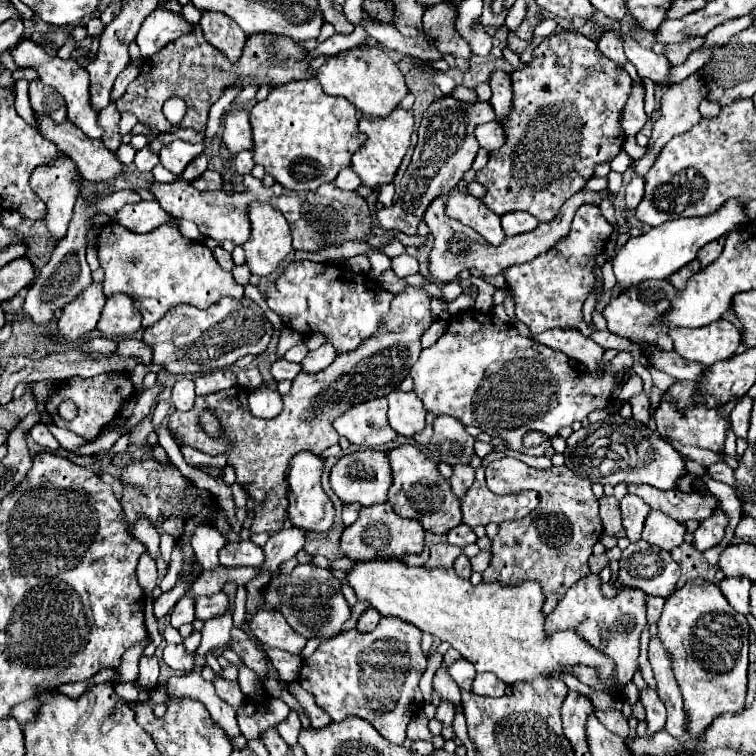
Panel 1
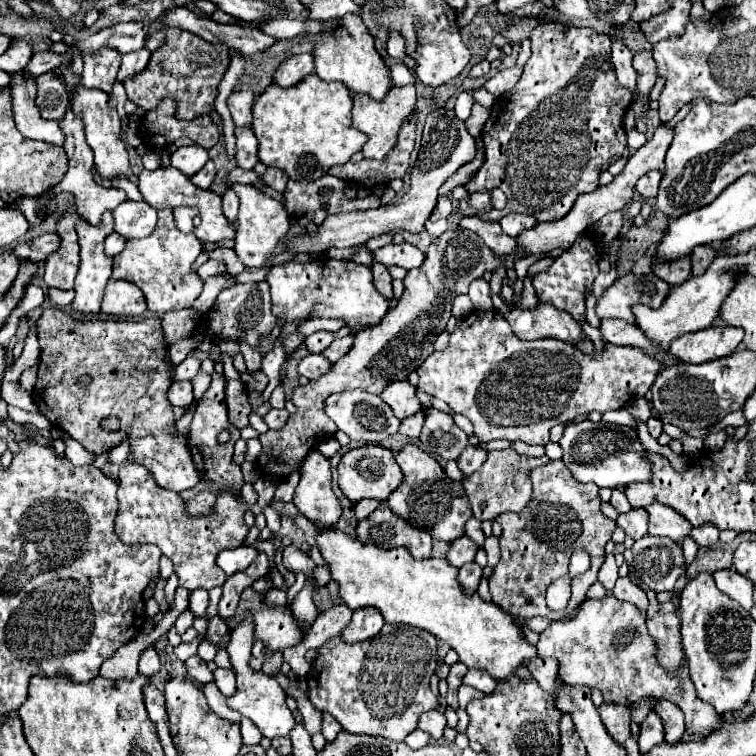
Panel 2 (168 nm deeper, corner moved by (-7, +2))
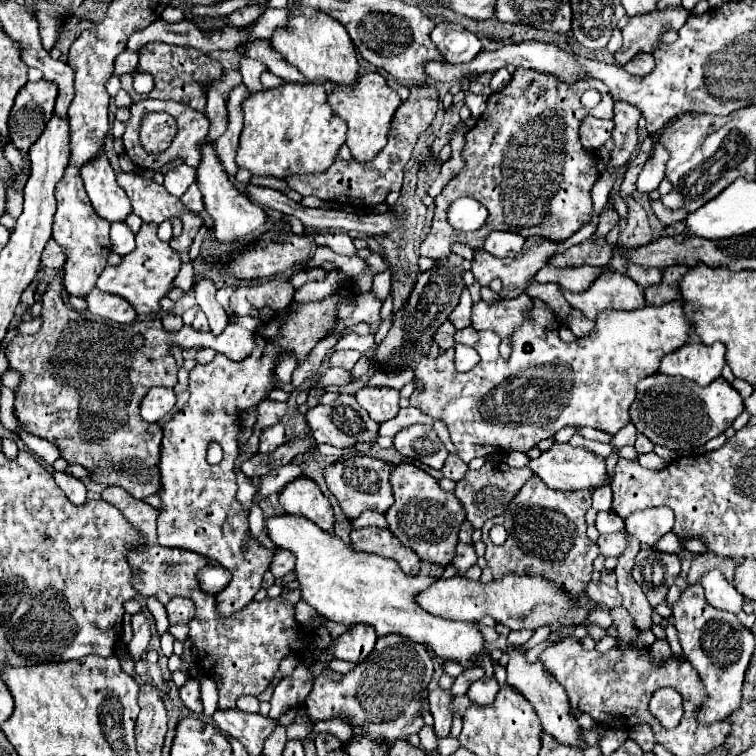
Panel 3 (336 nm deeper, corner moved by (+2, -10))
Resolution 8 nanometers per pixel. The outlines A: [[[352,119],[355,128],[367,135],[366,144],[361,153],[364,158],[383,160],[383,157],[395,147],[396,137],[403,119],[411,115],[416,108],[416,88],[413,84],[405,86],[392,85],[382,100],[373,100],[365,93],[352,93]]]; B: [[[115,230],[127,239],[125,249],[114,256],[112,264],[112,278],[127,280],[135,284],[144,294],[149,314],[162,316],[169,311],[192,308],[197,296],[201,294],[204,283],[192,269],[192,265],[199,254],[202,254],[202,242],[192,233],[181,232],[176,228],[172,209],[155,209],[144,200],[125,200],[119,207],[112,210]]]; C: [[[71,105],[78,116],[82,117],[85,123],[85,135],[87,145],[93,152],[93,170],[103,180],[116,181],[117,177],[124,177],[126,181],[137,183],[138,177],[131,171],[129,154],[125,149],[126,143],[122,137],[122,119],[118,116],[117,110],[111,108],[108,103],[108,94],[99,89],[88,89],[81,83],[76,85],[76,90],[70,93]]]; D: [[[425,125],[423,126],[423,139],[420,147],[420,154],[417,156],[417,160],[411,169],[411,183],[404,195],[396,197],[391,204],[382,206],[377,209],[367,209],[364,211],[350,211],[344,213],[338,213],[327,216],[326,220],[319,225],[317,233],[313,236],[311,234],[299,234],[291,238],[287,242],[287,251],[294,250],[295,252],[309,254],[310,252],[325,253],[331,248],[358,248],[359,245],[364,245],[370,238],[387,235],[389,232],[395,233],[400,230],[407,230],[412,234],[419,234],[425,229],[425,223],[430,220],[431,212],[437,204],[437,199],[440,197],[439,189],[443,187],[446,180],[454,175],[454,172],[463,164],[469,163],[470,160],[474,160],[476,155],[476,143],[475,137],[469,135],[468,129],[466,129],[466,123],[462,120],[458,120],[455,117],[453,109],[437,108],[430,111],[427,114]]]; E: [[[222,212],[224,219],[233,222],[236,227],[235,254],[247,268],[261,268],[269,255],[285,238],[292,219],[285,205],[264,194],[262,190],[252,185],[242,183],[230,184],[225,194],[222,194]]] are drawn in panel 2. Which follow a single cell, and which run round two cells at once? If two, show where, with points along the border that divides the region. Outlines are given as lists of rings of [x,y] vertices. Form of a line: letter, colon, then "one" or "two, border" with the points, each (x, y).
A: one
B: two, border (158, 209), (154, 229), (144, 237), (129, 238), (127, 240)
C: one
D: one
E: two, border (229, 187), (238, 198), (237, 213), (233, 222)

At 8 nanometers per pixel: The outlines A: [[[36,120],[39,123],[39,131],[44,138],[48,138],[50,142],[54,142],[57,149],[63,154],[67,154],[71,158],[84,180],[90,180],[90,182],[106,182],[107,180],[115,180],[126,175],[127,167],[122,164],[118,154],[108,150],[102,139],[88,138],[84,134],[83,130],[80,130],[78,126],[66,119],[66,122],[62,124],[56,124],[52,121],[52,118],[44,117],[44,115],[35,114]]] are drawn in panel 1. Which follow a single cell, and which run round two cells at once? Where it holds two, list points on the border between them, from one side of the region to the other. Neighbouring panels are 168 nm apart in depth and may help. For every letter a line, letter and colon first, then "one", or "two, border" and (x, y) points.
A: one

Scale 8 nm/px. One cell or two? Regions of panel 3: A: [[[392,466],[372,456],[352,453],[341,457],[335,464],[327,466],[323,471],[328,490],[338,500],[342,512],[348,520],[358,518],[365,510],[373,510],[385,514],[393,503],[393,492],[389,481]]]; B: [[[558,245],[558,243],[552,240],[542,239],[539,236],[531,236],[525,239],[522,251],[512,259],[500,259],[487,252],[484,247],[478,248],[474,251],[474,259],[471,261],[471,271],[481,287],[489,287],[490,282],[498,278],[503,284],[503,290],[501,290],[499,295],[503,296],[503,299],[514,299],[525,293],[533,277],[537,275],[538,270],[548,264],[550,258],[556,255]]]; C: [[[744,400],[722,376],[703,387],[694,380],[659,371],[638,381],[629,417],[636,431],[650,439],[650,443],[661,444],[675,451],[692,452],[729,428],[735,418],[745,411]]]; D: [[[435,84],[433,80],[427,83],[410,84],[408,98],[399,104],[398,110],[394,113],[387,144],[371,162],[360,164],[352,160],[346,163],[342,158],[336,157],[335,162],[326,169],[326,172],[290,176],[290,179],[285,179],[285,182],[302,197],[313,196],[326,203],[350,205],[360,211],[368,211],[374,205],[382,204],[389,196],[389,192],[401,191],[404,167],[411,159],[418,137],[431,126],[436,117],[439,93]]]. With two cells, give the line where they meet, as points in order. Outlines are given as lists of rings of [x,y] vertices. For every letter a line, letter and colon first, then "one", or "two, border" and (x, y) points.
A: one
B: one
C: one
D: one

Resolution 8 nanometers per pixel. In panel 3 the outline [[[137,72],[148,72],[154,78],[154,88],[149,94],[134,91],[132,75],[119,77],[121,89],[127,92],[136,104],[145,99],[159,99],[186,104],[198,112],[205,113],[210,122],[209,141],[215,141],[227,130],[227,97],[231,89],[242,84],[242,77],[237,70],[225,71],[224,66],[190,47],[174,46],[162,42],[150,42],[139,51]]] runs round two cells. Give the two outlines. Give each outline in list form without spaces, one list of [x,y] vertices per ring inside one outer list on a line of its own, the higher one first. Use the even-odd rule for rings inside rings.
[[[150,42],[142,46],[139,51],[137,72],[148,72],[154,78],[154,88],[149,94],[139,94],[134,91],[132,75],[129,73],[119,77],[121,89],[127,92],[136,104],[145,99],[159,99],[163,101],[174,101],[186,104],[198,112],[205,113],[207,106],[206,91],[207,85],[212,85],[223,75],[224,66],[210,58],[206,54],[200,53],[190,47],[174,46],[162,42]]]
[[[237,70],[224,71],[217,81],[207,85],[205,116],[210,122],[209,141],[215,141],[227,130],[227,97],[231,89],[242,84],[240,74]]]

